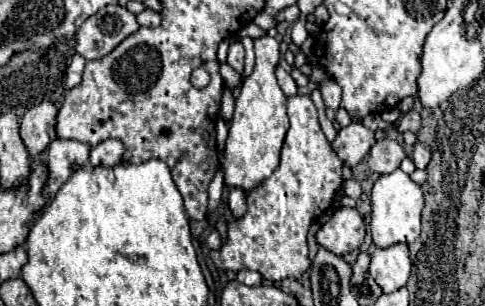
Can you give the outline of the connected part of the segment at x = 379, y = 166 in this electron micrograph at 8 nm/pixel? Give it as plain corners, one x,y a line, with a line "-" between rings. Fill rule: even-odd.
381,139
377,141
369,151
369,169
373,173
391,173
399,167
399,163
405,159
403,147
393,139

